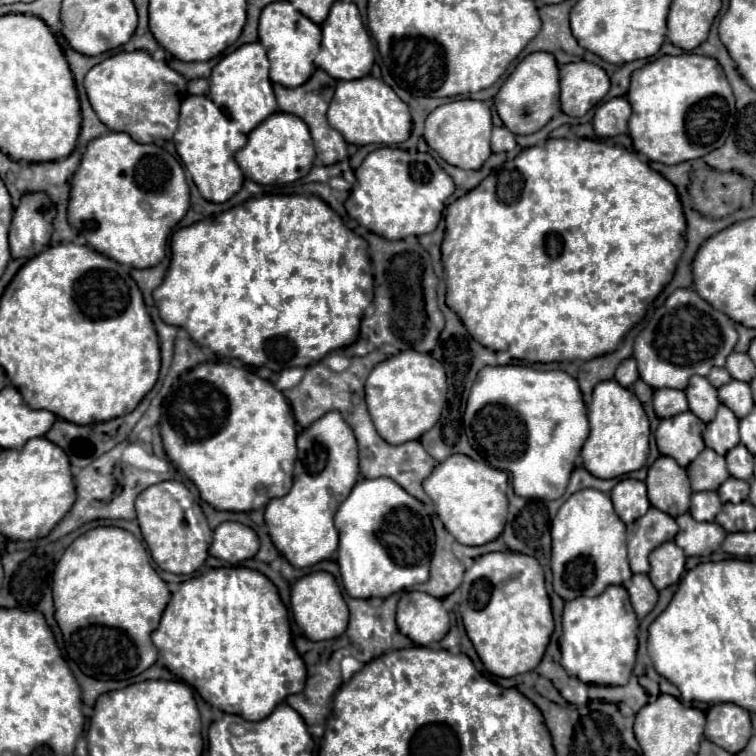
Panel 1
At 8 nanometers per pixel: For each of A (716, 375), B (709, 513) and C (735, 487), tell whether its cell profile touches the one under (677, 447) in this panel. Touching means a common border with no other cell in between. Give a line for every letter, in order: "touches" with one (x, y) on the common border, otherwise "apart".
A: apart
B: apart
C: apart

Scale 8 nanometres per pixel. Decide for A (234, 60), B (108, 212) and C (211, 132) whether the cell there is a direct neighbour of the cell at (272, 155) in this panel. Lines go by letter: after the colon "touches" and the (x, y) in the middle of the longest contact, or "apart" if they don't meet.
A: touches (262, 121)
B: apart
C: touches (236, 160)

